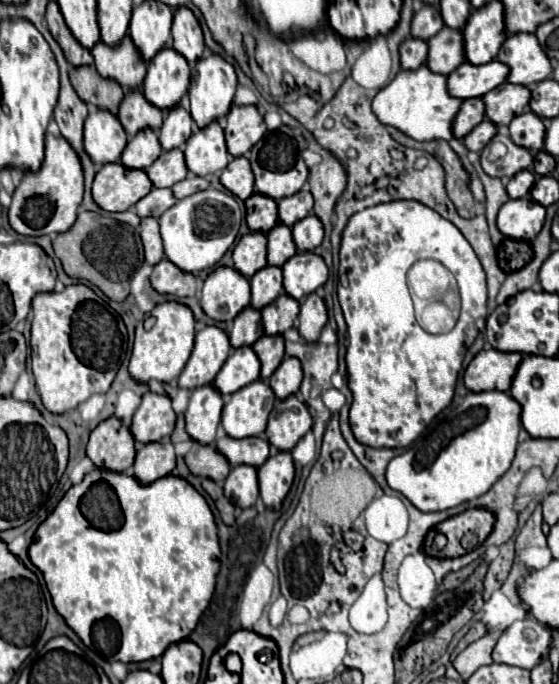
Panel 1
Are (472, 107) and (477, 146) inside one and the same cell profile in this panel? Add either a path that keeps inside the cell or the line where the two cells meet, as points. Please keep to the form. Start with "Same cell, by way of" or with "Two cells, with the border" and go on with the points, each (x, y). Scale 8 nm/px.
Two cells, with the border (462, 141), (486, 117)

